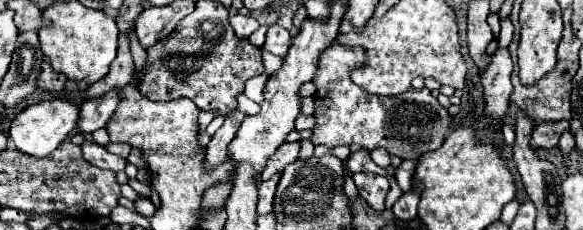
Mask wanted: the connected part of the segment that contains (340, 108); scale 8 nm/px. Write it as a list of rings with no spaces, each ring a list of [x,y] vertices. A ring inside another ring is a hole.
[[[333,43],[321,55],[321,69],[317,71],[313,83],[317,87],[315,93],[315,119],[317,125],[313,129],[313,143],[321,143],[327,149],[337,145],[361,145],[367,151],[377,147],[385,147],[391,155],[405,159],[421,159],[425,153],[441,147],[449,133],[449,125],[453,117],[439,101],[431,95],[427,87],[405,91],[393,97],[371,95],[357,87],[351,81],[351,73],[367,63],[365,49],[353,49]]]

